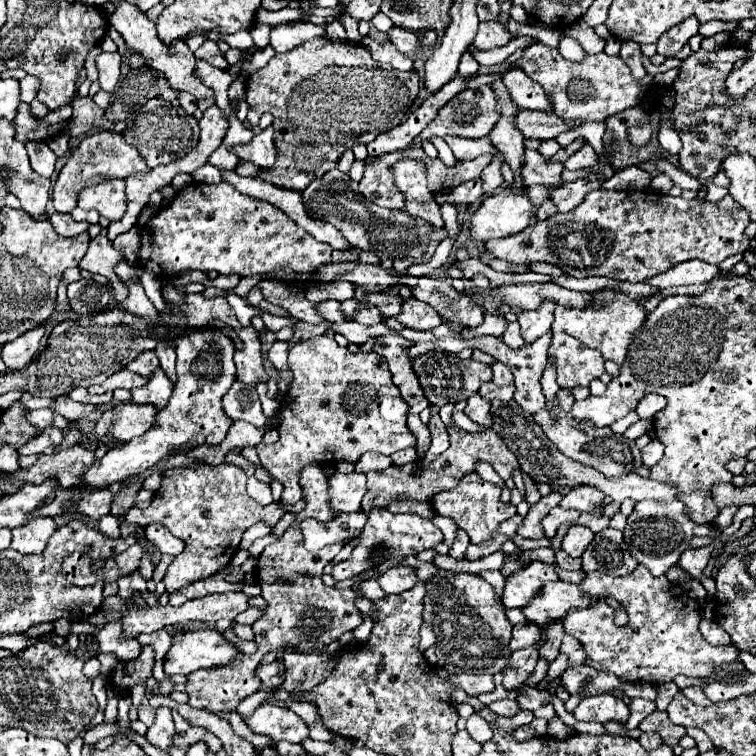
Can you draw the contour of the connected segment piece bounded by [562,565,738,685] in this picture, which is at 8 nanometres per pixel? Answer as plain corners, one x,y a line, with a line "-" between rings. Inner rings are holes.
642,565
626,577
590,571
580,587
586,595
596,597
596,603
586,609
570,611
562,623
564,631
582,643
586,653
584,665
596,671
612,671
622,681
660,685
680,673
688,677
710,677
714,667
738,661
738,649
734,645
712,647
704,641
698,629
702,621
698,603
690,599
682,587
670,583
666,577
654,577
-
606,597
616,599
628,613
630,623
626,627
614,625
614,609
606,605

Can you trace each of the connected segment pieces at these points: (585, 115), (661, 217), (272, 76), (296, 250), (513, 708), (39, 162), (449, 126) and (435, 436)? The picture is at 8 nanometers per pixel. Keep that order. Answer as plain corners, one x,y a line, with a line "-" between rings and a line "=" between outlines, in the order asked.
534,43
524,49
524,55
516,59
514,65
544,87
546,95
552,99
552,113
568,125
572,121
604,121
606,117
640,103
644,93
644,87
632,77
630,67
620,57
608,57
606,53
586,55
580,63
574,63
566,61
558,49
=
626,189
626,191
590,191
584,201
568,211
568,213
556,213
548,217
546,221
538,221
534,227
526,227
518,235
506,237
506,239
492,239
486,241
486,249
496,255
498,259
516,263
516,265
530,265
534,261
544,261
558,265
566,275
570,277
610,277
618,281
646,281
648,277
654,277
658,273
664,273
672,269
674,265
690,259
700,259
712,265
718,265
730,255
744,253
748,249
750,239
744,235
746,225
750,223
748,213
744,209
738,211
720,211
714,203
708,203
706,199
682,199
682,197
670,197
652,189
=
314,37
314,39
306,41
304,45
300,45
300,47
292,49
292,51
288,51
288,53
276,53
276,55
268,61
268,65
266,65
264,69
260,69
258,73
254,73
254,75
248,77
248,83
246,83
246,85
248,85
248,91
246,91
246,97
248,97
248,99
246,99
246,103
250,105
248,123
254,125
256,119
260,117
260,113
266,113
266,111
268,111
268,113
272,113
272,117
274,117
272,127
274,127
274,131
276,131
276,163
274,163
272,167
262,169
262,173
256,175
256,179
264,179
266,183
272,183
274,187
292,189
292,191
304,191
304,189
310,185
312,179
316,179
316,177
320,179
324,173
332,171
332,169
336,167
338,159
342,157
342,153
344,153
346,149
350,149
350,147
354,147
354,145
358,145
358,143
364,143
364,145
366,145
366,143
370,143
376,135
380,135
380,133
384,133
384,131
388,131
388,129
400,125
400,123
404,121
408,109
412,107
414,99
418,97
418,91
420,91
420,87
418,87
418,73
416,73
416,71
404,73
404,71
396,71
396,69
380,69
380,67
374,63
374,59
370,57
370,53
366,51
366,47
362,47
360,43
350,43
350,41
346,41
346,43
336,43
336,41
330,41
330,39
326,39
326,37
=
222,181
218,185
194,183
184,187
172,201
170,207
154,215
146,229
142,231
140,263
156,276
174,277
190,269
204,273
314,273
320,265
330,263
332,247
328,243
316,241
308,231
298,227
284,211
260,199
250,199
236,191
230,183
=
510,699
496,701
496,703
492,703
488,709
494,711
494,713
498,713
498,715
502,715
502,717
512,717
512,715
516,715
516,713
520,711
518,703
516,703
516,701
510,701
=
28,141
26,143
26,151
30,155
30,165
32,169
42,175
42,177
52,177
54,173
54,163
56,163
56,155
50,151
50,147
46,143
36,143
36,141
=
488,85
480,89
466,89
438,111
438,117
426,127
424,135
456,135
456,137
486,137
496,121
496,99
=
430,407
430,411
432,411
432,417
430,417
430,421
428,421
428,429
430,429
432,445
430,445
428,453
424,453
424,455
420,457
420,463
422,463
422,465
434,461
440,453
444,453
444,451
448,449
448,443
450,443
450,441
448,441
448,433
446,433
446,425
442,423
442,419
440,419
440,415
438,415
438,409
436,409
436,407

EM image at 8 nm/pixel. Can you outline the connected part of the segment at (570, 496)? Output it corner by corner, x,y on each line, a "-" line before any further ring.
580,485
570,489
562,501
560,507
564,509
574,509
580,513
596,513
602,515
602,507
604,507
604,495
600,491
596,491
596,487
592,485

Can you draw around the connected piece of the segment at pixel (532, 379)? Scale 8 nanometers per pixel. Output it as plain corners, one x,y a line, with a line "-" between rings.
552,331
544,333
542,337
538,337
532,345
528,347
522,347
520,351
512,351
508,349
504,343
500,343
494,336
482,336
479,338
472,338
469,340
463,340
459,338
440,338
436,343
443,350
451,353
458,354
464,348
480,349
488,355
492,355
496,361
500,363
508,363
512,375
514,375
514,381
516,381
516,395
514,395
514,401
526,411
526,413
536,413
544,407
546,399
542,395
542,387
540,387
540,377
544,373
544,367
546,367
546,353
548,353
548,345
550,345
550,339
552,339

